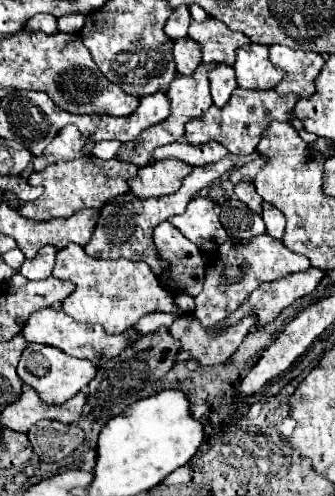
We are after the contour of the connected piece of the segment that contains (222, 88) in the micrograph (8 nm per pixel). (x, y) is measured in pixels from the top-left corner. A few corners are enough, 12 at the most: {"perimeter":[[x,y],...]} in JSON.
{"perimeter":[[220,64],[210,72],[210,92],[224,106],[236,90],[232,66]]}

